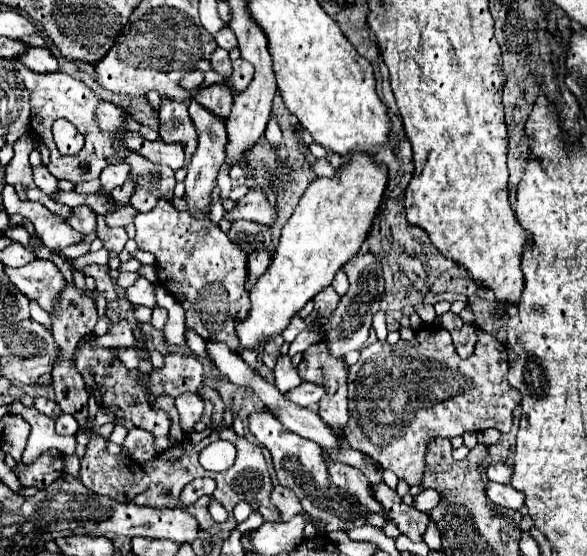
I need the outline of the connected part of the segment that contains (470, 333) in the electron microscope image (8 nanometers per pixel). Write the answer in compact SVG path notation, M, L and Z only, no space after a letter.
M446 312L442 316L436 316L434 320L440 328L448 330L452 334L456 352L461 358L468 358L474 351L477 340L477 332L482 329L475 321L472 323L464 323L460 320L460 316L454 316L452 312Z

